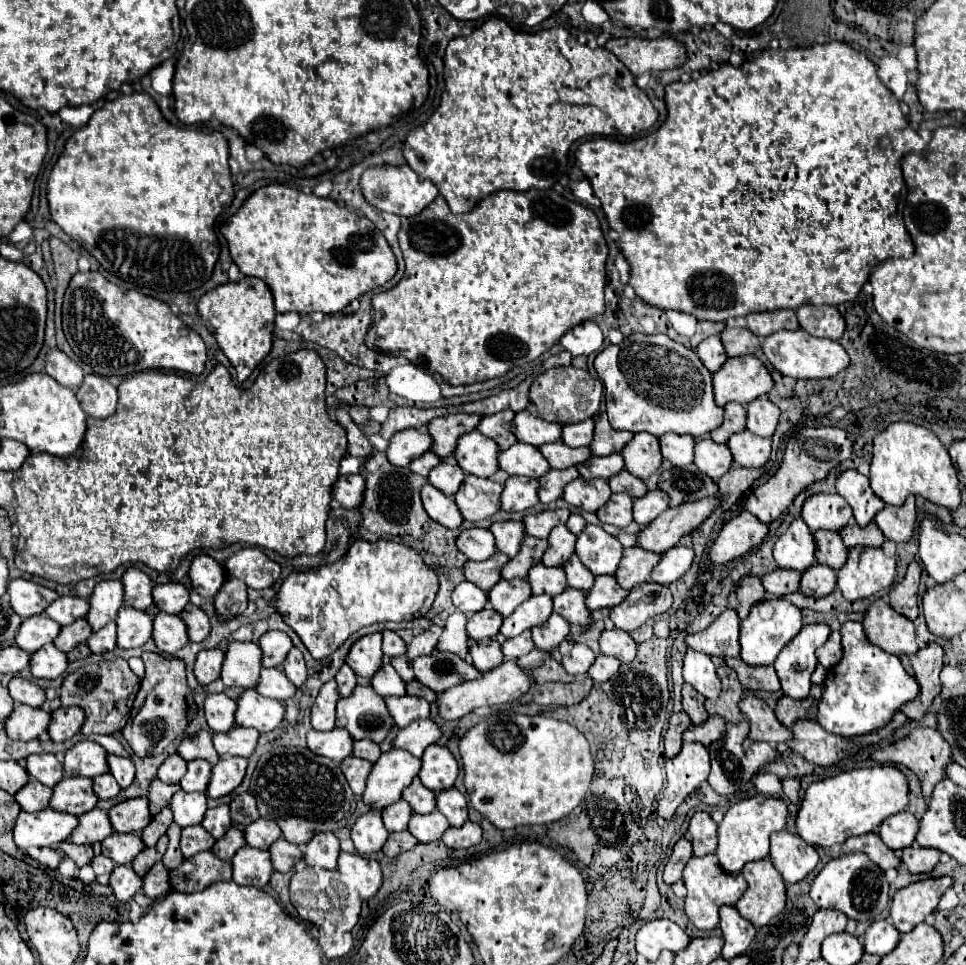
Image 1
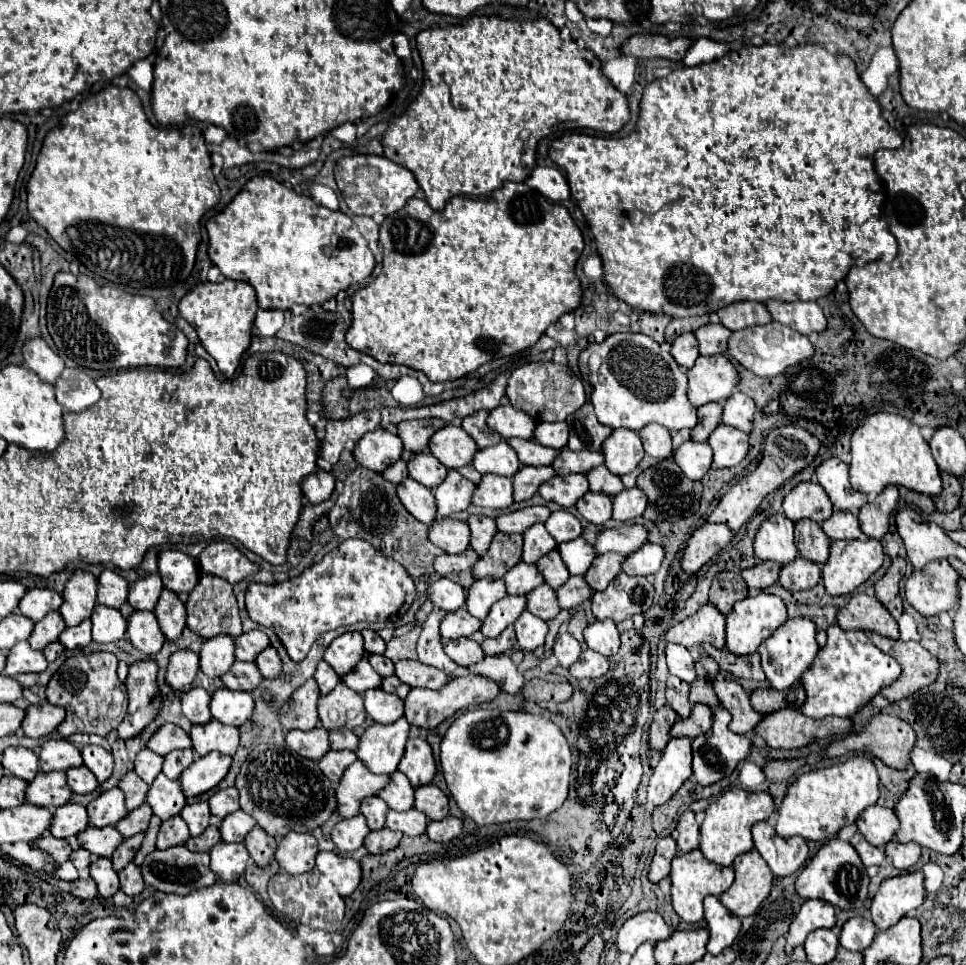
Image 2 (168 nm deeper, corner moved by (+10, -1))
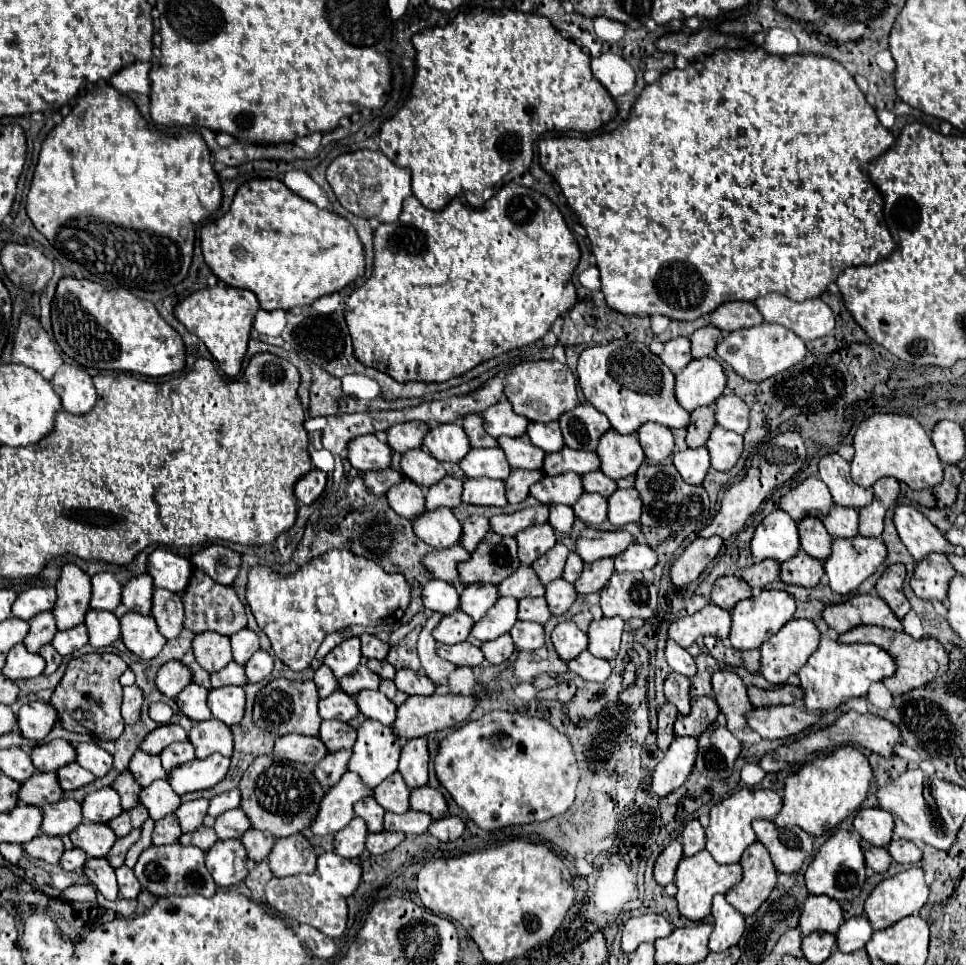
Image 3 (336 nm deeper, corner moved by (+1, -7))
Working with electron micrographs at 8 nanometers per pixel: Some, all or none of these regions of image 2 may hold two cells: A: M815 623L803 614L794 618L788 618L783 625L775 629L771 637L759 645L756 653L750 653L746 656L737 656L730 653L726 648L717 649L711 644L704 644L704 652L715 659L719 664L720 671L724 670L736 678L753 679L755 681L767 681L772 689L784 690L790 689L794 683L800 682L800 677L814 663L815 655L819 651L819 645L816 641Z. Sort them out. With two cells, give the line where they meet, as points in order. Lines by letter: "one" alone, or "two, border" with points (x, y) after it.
A: two, border (757, 651), (760, 666), (766, 678)

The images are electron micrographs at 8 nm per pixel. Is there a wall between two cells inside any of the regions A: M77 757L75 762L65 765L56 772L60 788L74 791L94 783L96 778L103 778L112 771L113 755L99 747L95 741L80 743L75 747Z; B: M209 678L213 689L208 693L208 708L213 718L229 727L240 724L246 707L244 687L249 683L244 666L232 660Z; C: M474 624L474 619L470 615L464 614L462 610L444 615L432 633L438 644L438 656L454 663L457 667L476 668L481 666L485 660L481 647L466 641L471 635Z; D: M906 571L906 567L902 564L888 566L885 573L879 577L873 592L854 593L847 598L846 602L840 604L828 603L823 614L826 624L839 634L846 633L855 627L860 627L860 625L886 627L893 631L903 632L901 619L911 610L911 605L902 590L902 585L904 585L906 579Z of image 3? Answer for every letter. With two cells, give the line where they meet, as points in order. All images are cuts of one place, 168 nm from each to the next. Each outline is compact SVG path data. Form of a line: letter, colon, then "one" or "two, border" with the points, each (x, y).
A: two, border (74, 762), (77, 762), (97, 777)
B: two, border (213, 688), (226, 685), (236, 685), (243, 688)
C: two, border (465, 641), (453, 644), (440, 643), (438, 645)
D: two, border (873, 592), (887, 605), (900, 619)

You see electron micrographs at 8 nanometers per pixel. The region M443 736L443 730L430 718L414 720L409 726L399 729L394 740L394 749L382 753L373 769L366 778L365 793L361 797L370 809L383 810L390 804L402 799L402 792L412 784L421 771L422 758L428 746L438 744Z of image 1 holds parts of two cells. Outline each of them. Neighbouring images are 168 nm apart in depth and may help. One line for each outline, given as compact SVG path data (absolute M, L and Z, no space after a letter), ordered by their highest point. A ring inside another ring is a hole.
M430 718L414 720L409 726L399 729L394 747L410 752L410 755L422 758L428 746L438 744L443 730Z
M397 747L382 753L379 760L373 763L373 769L369 773L369 777L366 778L365 793L361 797L364 803L370 809L383 810L383 808L402 799L402 792L418 777L418 773L421 771L421 765L422 760L420 758L412 756L410 752L403 751Z

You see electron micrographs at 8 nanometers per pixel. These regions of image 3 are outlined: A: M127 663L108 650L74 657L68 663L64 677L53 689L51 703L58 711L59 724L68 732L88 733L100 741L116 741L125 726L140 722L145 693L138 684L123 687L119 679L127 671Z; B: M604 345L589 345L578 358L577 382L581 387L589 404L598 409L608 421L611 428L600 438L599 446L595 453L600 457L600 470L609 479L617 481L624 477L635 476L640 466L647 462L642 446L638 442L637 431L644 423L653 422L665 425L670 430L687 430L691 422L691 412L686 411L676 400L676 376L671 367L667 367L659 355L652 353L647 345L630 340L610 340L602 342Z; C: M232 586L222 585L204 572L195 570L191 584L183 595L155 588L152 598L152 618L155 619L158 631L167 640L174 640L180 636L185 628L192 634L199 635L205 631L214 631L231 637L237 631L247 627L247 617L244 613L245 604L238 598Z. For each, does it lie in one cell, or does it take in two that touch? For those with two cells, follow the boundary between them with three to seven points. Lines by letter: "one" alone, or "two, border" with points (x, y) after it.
A: two, border (123, 687), (120, 712), (125, 725)
B: two, border (611, 428), (622, 434), (636, 434)
C: two, border (182, 595), (181, 601), (184, 609), (183, 625), (185, 627)

